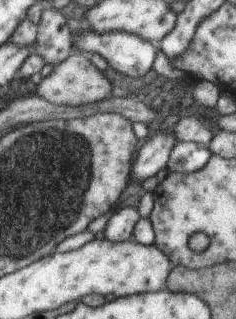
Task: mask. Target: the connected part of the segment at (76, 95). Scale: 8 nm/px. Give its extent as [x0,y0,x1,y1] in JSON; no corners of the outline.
[37,53,111,107]

